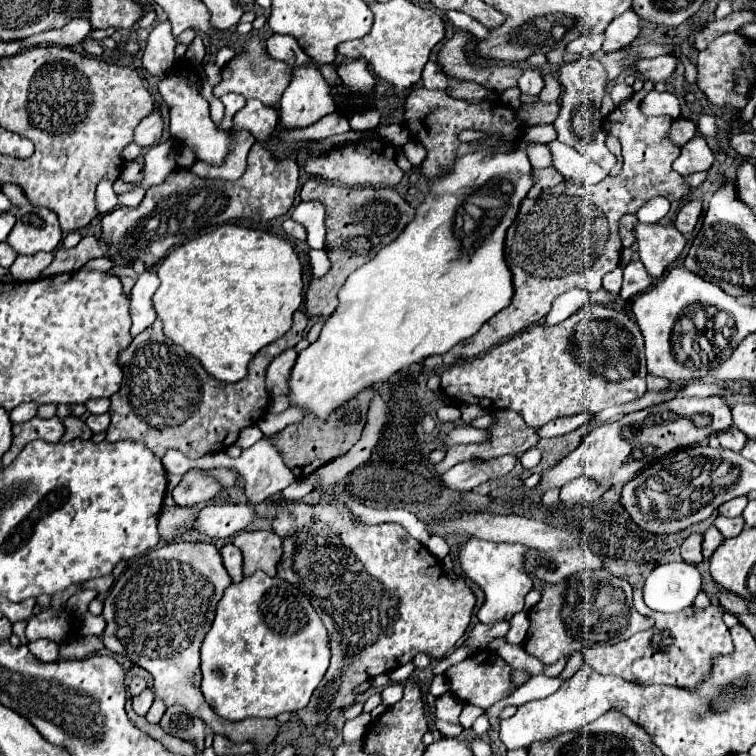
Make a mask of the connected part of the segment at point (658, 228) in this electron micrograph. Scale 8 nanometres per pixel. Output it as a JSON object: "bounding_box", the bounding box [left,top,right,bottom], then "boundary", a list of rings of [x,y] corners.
{"bounding_box":[635,225,685,279],"boundary":[[[645,225],[635,227],[637,251],[653,279],[661,279],[665,269],[681,255],[685,249],[685,237],[673,225]]]}

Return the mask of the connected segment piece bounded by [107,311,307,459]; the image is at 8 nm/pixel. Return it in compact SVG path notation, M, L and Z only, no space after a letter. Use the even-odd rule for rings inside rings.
M297 311L293 327L253 357L247 367L247 377L237 383L221 383L211 377L195 357L185 353L181 345L167 339L157 319L119 353L117 363L123 369L123 381L121 389L111 395L107 441L143 441L157 457L163 457L171 447L191 459L225 451L235 443L243 427L255 425L267 413L269 395L265 391L265 369L273 357L301 341L305 327L307 315ZM227 435L231 435L231 441L225 441Z

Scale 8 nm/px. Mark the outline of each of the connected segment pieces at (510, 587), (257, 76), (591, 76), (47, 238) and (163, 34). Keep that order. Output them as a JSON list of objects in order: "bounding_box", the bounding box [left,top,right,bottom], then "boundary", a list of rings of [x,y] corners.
[{"bounding_box":[457,537,533,623],"boundary":[[[469,537],[459,543],[457,559],[461,563],[463,575],[479,585],[485,593],[485,603],[481,605],[477,617],[481,623],[493,623],[505,619],[507,615],[515,615],[523,611],[523,599],[533,589],[533,579],[525,571],[527,547],[525,545],[509,545],[509,543],[491,543],[477,537]]]},{"bounding_box":[213,35,295,107],"boundary":[[[253,35],[241,55],[235,55],[223,69],[221,69],[221,81],[213,87],[213,95],[219,99],[223,97],[225,93],[239,93],[243,95],[245,99],[259,99],[263,105],[267,107],[277,107],[283,91],[287,89],[287,85],[291,83],[293,79],[293,71],[295,67],[285,63],[285,61],[277,61],[277,59],[271,59],[269,53],[265,51],[263,47],[263,39],[259,35]]]},{"bounding_box":[555,59,617,171],"boundary":[[[579,59],[573,63],[563,63],[557,69],[557,79],[565,87],[565,93],[561,97],[561,111],[555,125],[557,139],[561,143],[567,143],[575,147],[581,155],[589,157],[593,163],[603,167],[605,171],[611,171],[617,163],[617,157],[605,147],[605,129],[603,129],[603,117],[599,113],[601,99],[607,85],[607,71],[601,65],[599,59]]]},{"bounding_box":[1,185,61,255],"boundary":[[[1,185],[1,191],[17,205],[17,223],[7,237],[7,243],[19,255],[33,255],[37,251],[55,251],[61,243],[61,229],[57,217],[45,207],[29,205],[21,187]]]},{"bounding_box":[141,21,177,79],"boundary":[[[169,21],[159,23],[149,33],[149,39],[147,39],[147,45],[143,51],[143,59],[141,59],[143,69],[157,79],[167,77],[175,65],[175,45],[177,45],[177,41],[171,33]]]}]

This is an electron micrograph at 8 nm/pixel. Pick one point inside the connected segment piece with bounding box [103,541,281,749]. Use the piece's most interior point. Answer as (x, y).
(158, 613)

